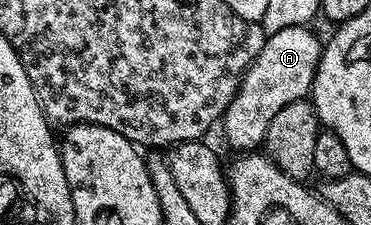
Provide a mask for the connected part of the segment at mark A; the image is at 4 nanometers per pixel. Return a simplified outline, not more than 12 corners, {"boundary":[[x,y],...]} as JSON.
{"boundary":[[307,26],[270,33],[223,115],[235,150],[313,86],[321,40]]}

